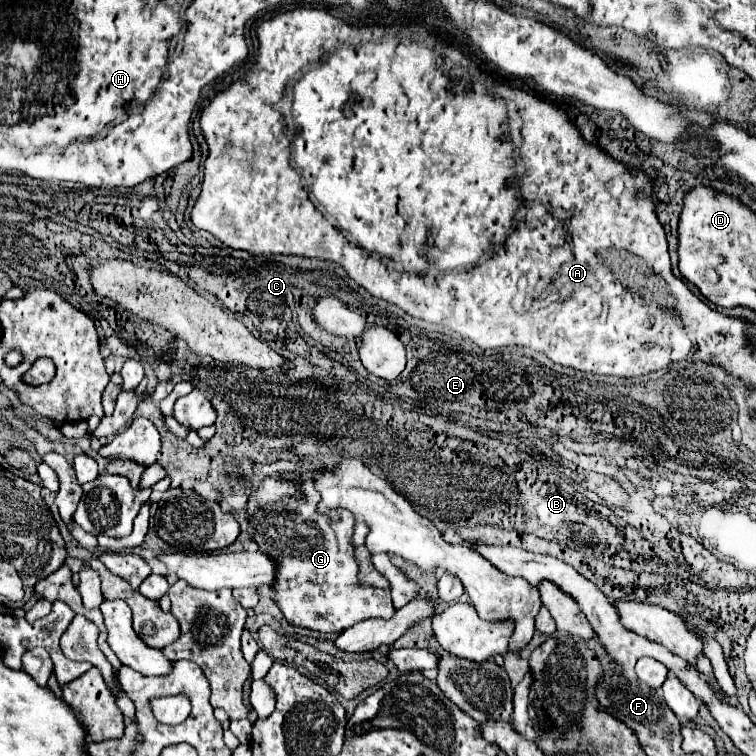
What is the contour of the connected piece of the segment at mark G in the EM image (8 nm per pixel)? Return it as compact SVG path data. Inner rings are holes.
M268 476L260 480L258 486L252 486L248 494L252 538L260 552L276 562L274 600L286 622L320 634L334 634L368 618L392 618L396 610L390 590L358 582L358 564L352 544L354 516L350 514L348 520L346 514L340 514L340 520L332 522L326 514L318 512L318 502L320 492L314 488L312 478L284 480ZM298 492L302 492L302 500L296 498Z

